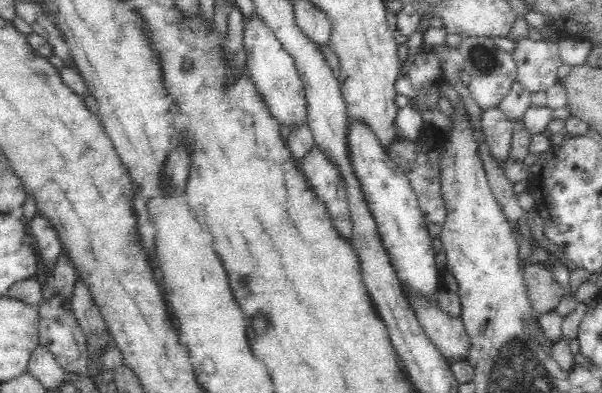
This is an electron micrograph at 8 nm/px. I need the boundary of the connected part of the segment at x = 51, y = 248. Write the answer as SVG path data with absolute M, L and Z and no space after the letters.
M37 213L27 224L30 237L37 249L37 255L40 255L40 259L42 259L41 265L44 265L46 273L52 274L56 260L63 253L62 242L58 238L56 230L42 215Z

